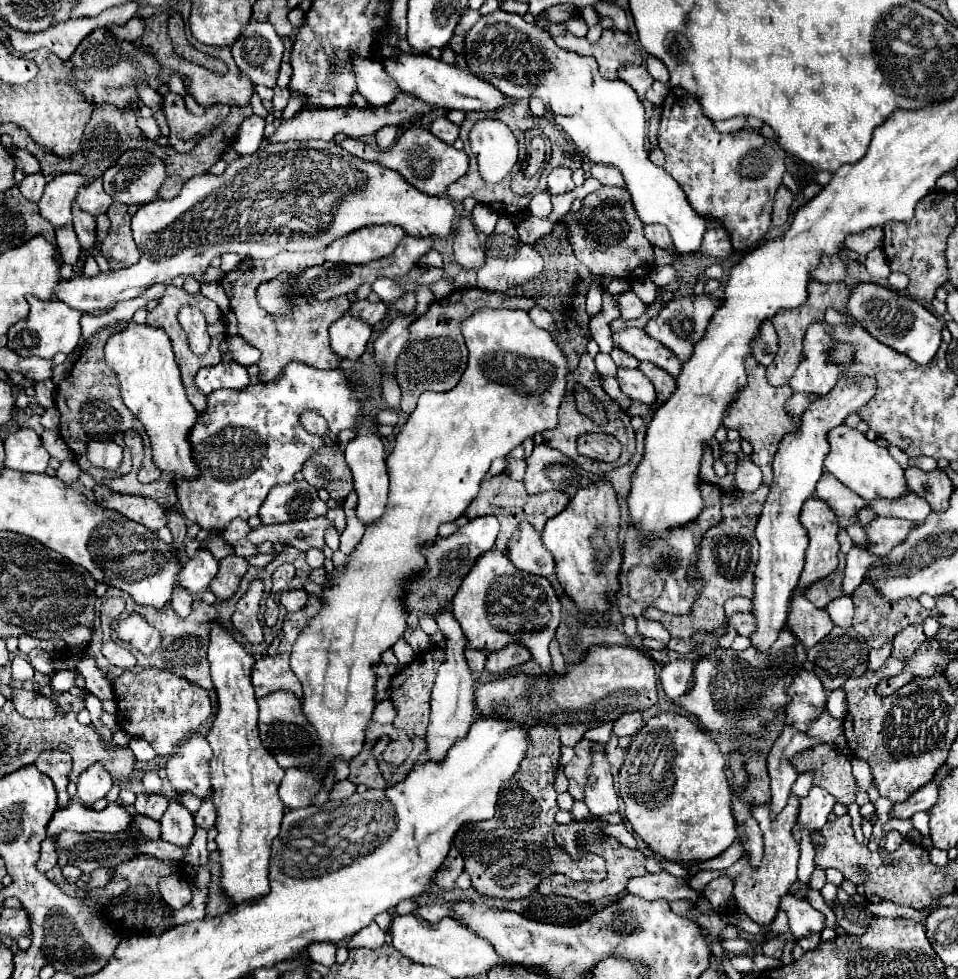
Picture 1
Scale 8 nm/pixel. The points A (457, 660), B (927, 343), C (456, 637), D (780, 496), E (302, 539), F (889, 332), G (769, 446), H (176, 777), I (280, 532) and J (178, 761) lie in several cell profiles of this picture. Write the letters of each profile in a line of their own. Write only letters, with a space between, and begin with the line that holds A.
A C
B F
D
E I
G
H J

